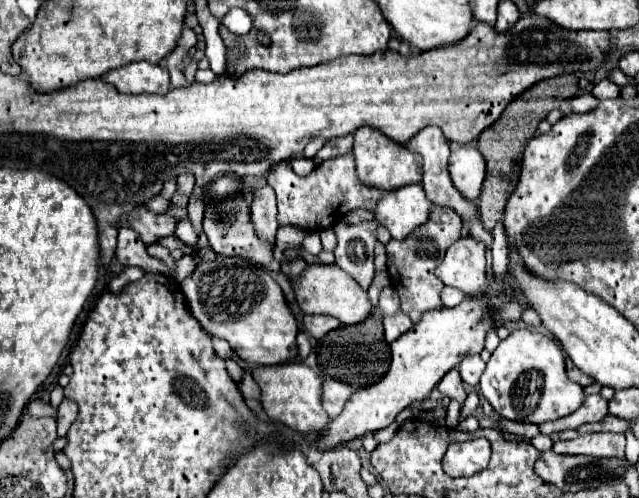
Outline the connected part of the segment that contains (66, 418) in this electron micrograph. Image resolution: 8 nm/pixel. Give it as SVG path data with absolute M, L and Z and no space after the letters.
M64 398L62 404L58 406L58 436L66 436L70 424L76 420L78 416L78 404Z

